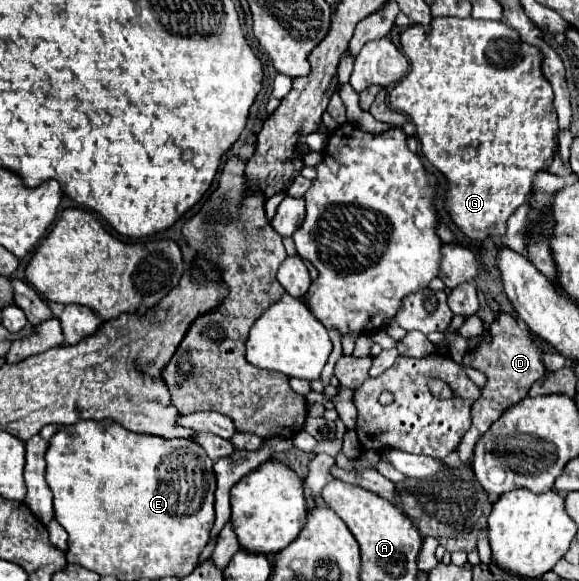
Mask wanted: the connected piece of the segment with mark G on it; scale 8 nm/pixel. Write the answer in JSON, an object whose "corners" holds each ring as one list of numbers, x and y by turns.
{"corners":[[433,18,431,22,431,32,423,32,423,26,411,24,401,32,401,48,403,54,411,62,411,72,389,92,389,106,405,116,411,118,411,122,417,126,417,138,421,142,421,150,425,158,449,180,449,190,447,190,447,210,453,218,453,222,473,240,483,240,487,236,495,234,505,234,505,224,507,218,523,204,527,202,531,188,533,188,533,178,545,170,547,162,555,154,555,136,559,130,557,124,557,112,553,106,553,90,551,82,545,78,541,64,543,64,543,54,537,46,527,44,521,40,519,32,507,26,505,22,493,22,493,20,477,20,477,18]]}

